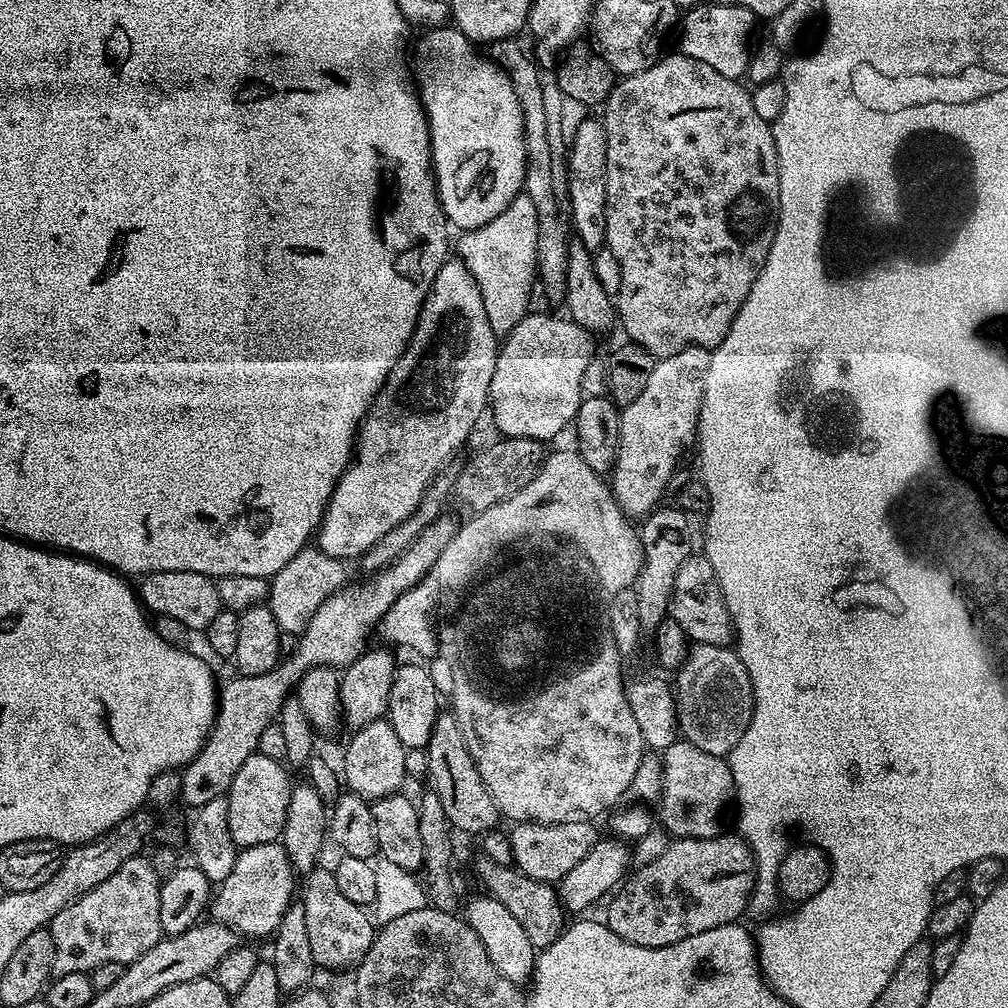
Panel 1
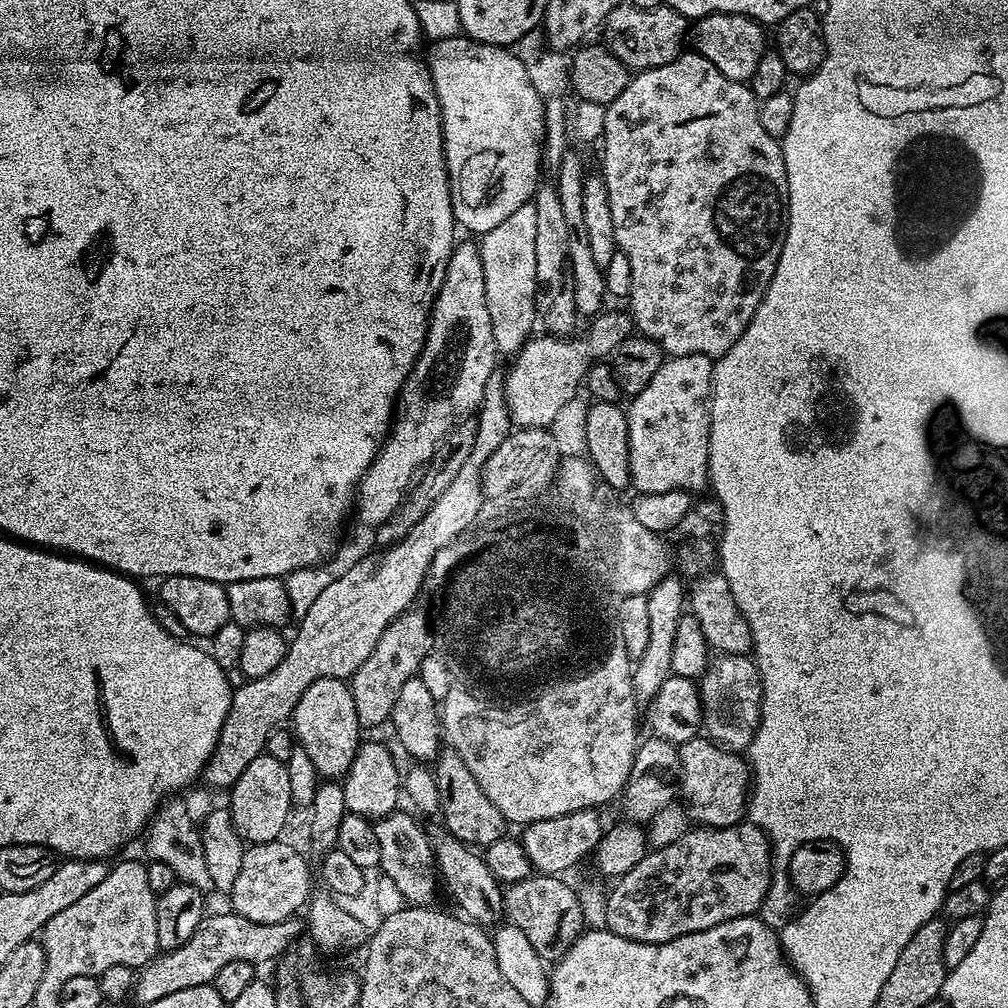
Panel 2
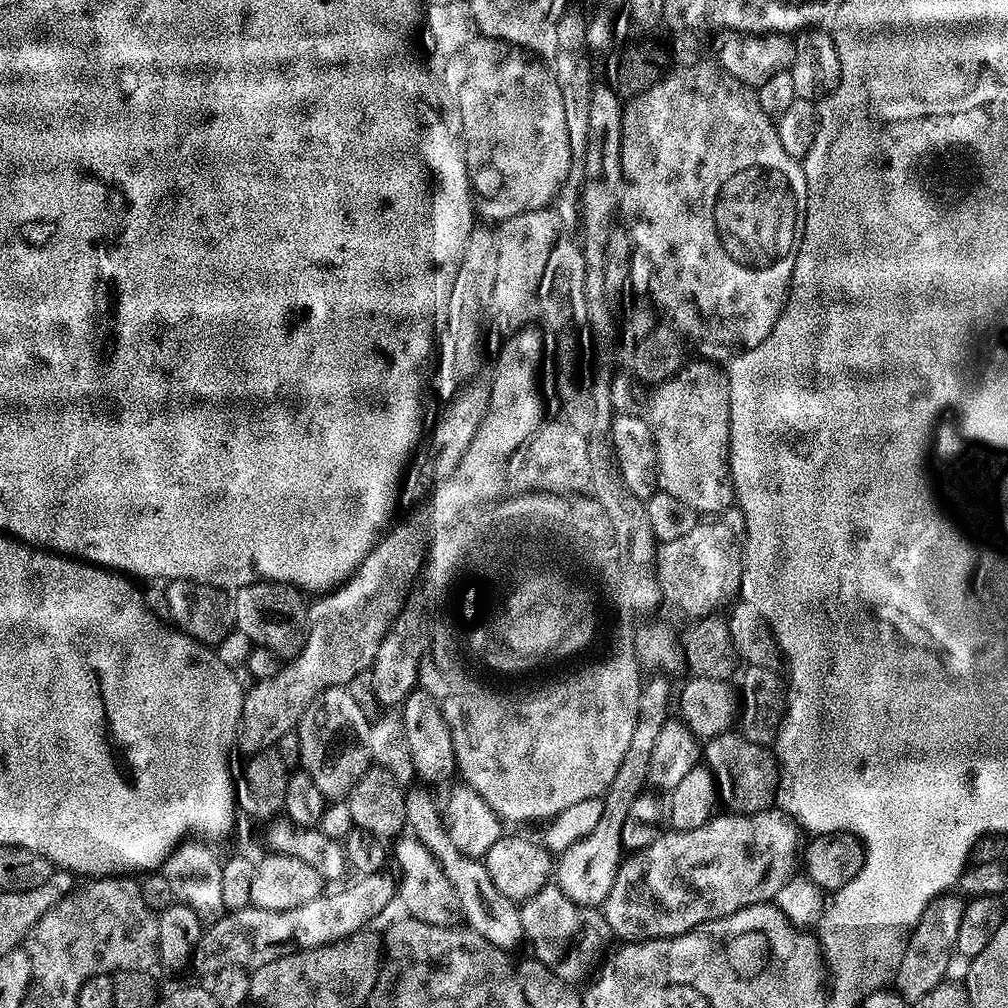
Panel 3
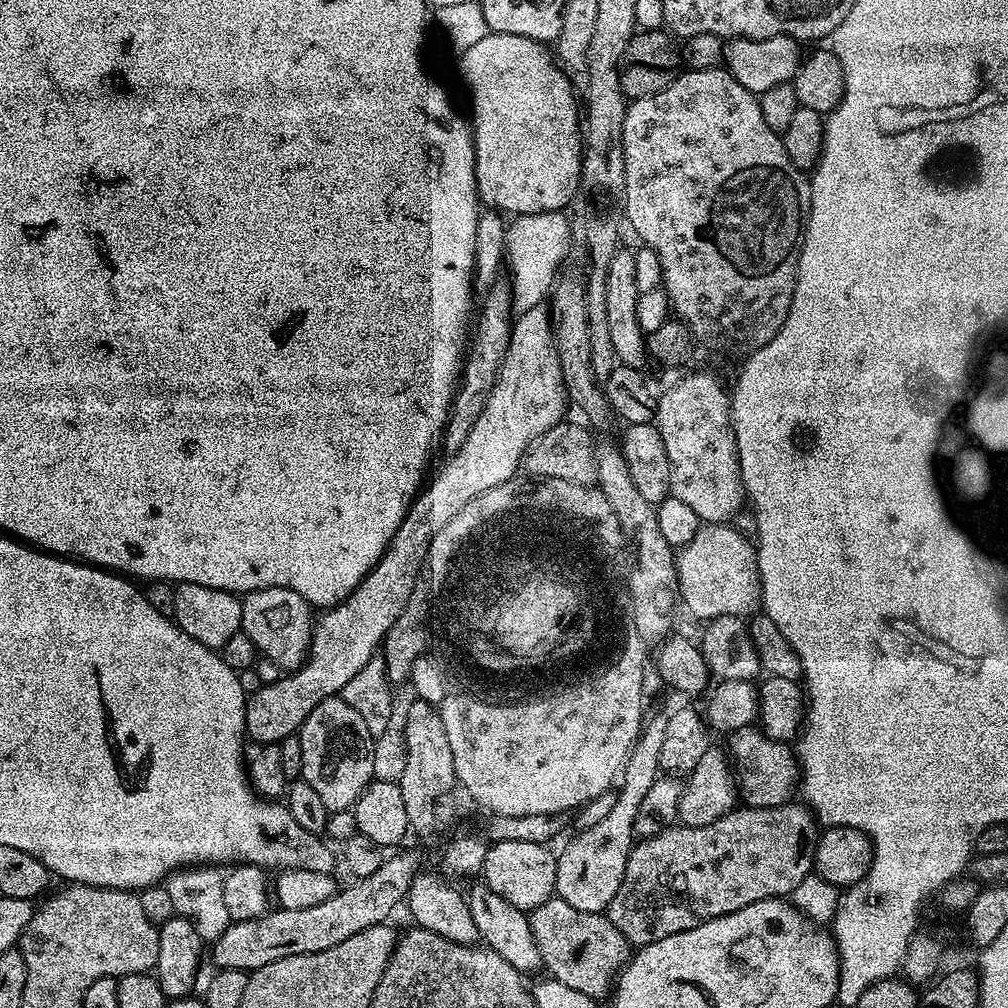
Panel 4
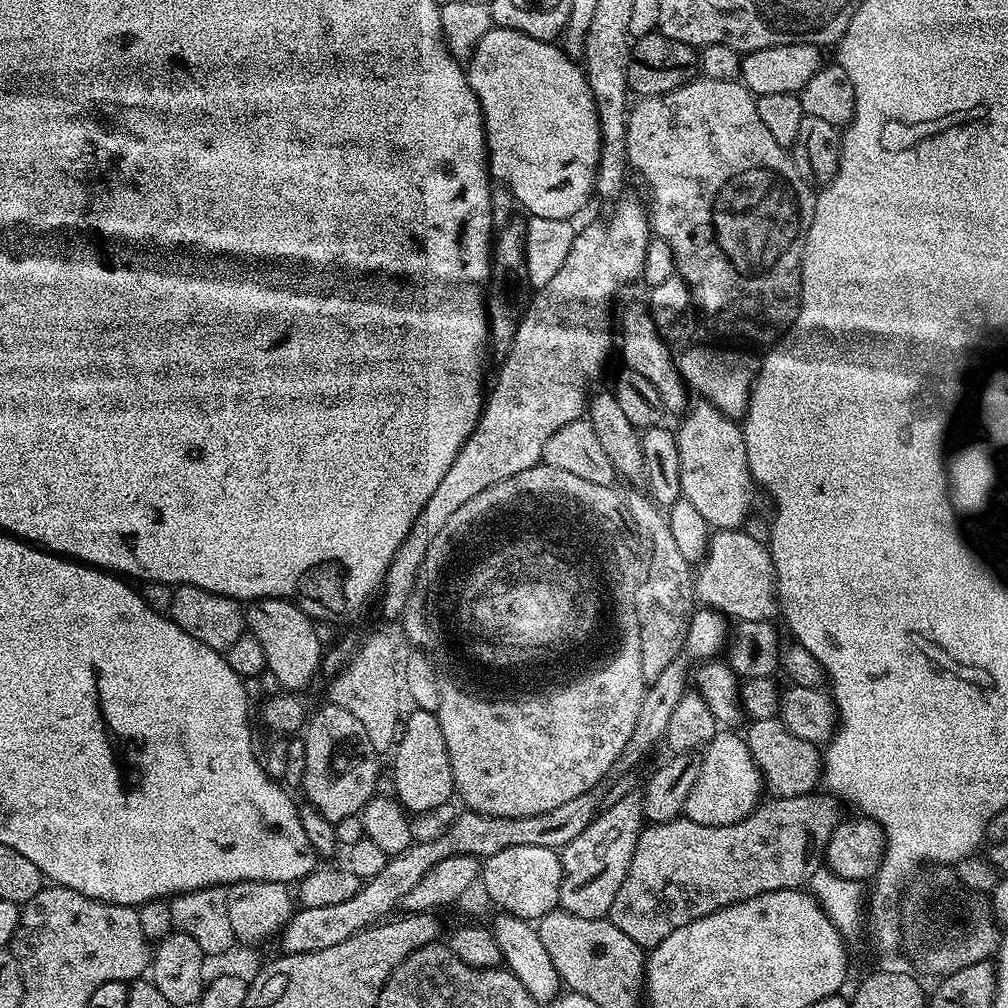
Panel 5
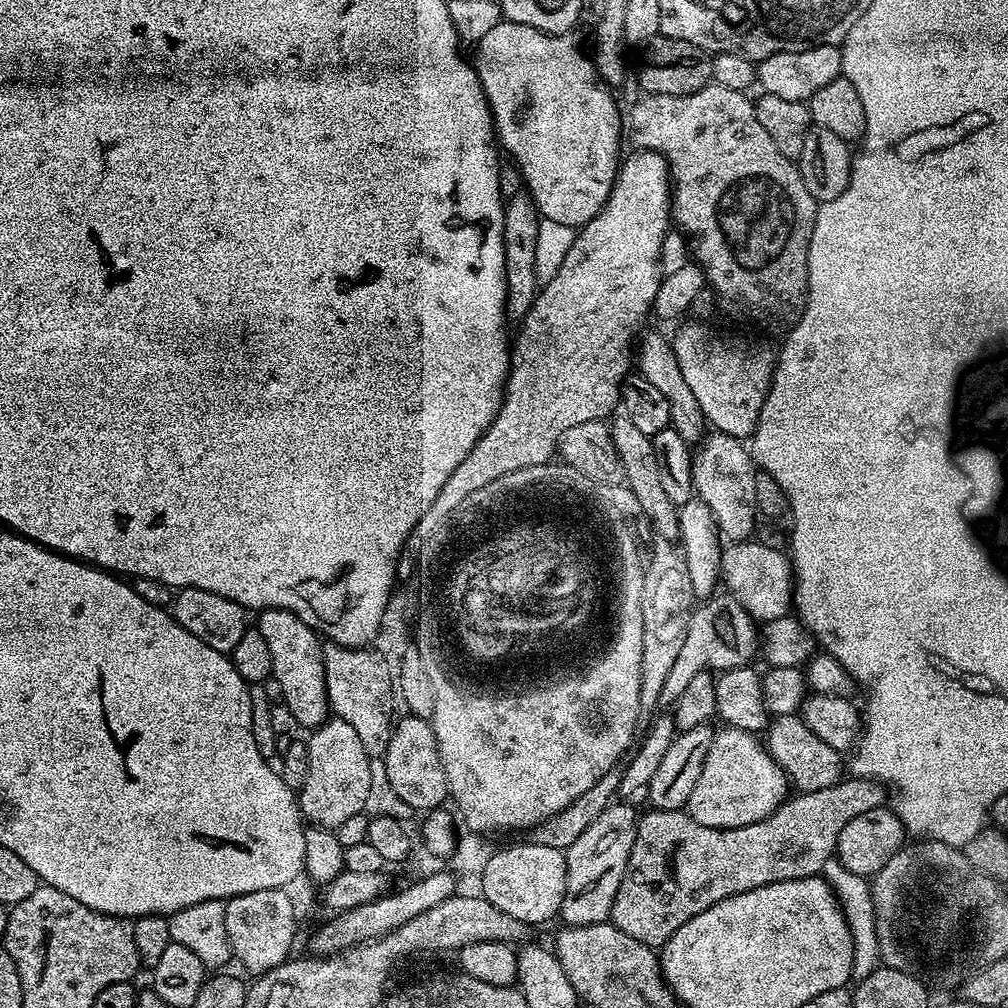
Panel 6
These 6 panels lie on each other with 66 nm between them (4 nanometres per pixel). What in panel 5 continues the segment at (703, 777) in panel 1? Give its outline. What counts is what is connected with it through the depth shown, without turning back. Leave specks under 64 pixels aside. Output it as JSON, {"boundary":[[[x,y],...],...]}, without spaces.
{"boundary":[[[779,718],[753,720],[747,726],[748,753],[752,755],[760,770],[763,787],[767,791],[769,788],[773,797],[794,798],[817,791],[822,780],[822,752],[817,745],[798,738],[798,734],[790,734],[788,727]]]}

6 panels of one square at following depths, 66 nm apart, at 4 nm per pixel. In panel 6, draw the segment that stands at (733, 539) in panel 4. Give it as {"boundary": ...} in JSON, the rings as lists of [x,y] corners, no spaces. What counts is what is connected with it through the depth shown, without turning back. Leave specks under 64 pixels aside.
{"boundary":[[[753,538],[729,543],[721,554],[720,574],[723,587],[736,596],[755,621],[789,615],[794,604],[794,577],[792,561],[783,551],[762,546]]]}

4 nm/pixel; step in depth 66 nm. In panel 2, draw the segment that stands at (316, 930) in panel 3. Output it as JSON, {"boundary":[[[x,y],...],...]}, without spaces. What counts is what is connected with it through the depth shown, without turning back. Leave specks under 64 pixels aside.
{"boundary":[[[231,910],[220,912],[217,916],[205,915],[198,930],[194,930],[190,942],[182,942],[182,946],[169,952],[161,951],[149,964],[136,972],[136,983],[132,986],[131,999],[144,1006],[151,1006],[154,1002],[158,1002],[158,998],[174,994],[174,990],[190,990],[190,986],[211,984],[218,970],[222,970],[222,966],[235,960],[250,962],[257,966],[263,966],[267,960],[276,962],[299,938],[300,930],[302,934],[302,924],[298,921],[299,919],[293,918],[273,924],[250,922],[248,918],[242,918]]]}

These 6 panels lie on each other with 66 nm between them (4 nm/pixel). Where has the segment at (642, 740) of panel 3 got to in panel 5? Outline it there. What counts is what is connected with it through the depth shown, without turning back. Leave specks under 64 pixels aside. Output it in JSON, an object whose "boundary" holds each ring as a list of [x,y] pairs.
{"boundary":[[[635,790],[621,801],[607,805],[594,822],[562,850],[564,876],[559,905],[578,918],[607,917],[608,910],[625,881],[644,823],[644,799],[639,791]]]}

